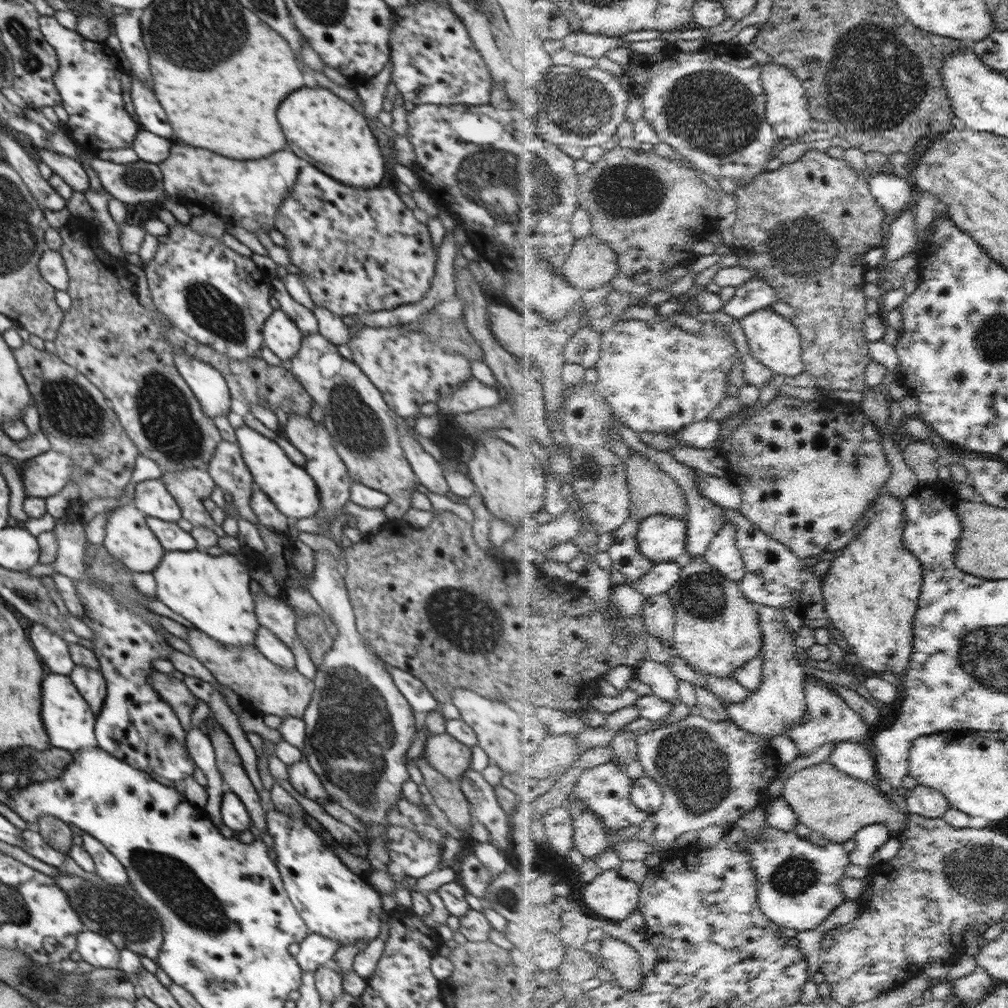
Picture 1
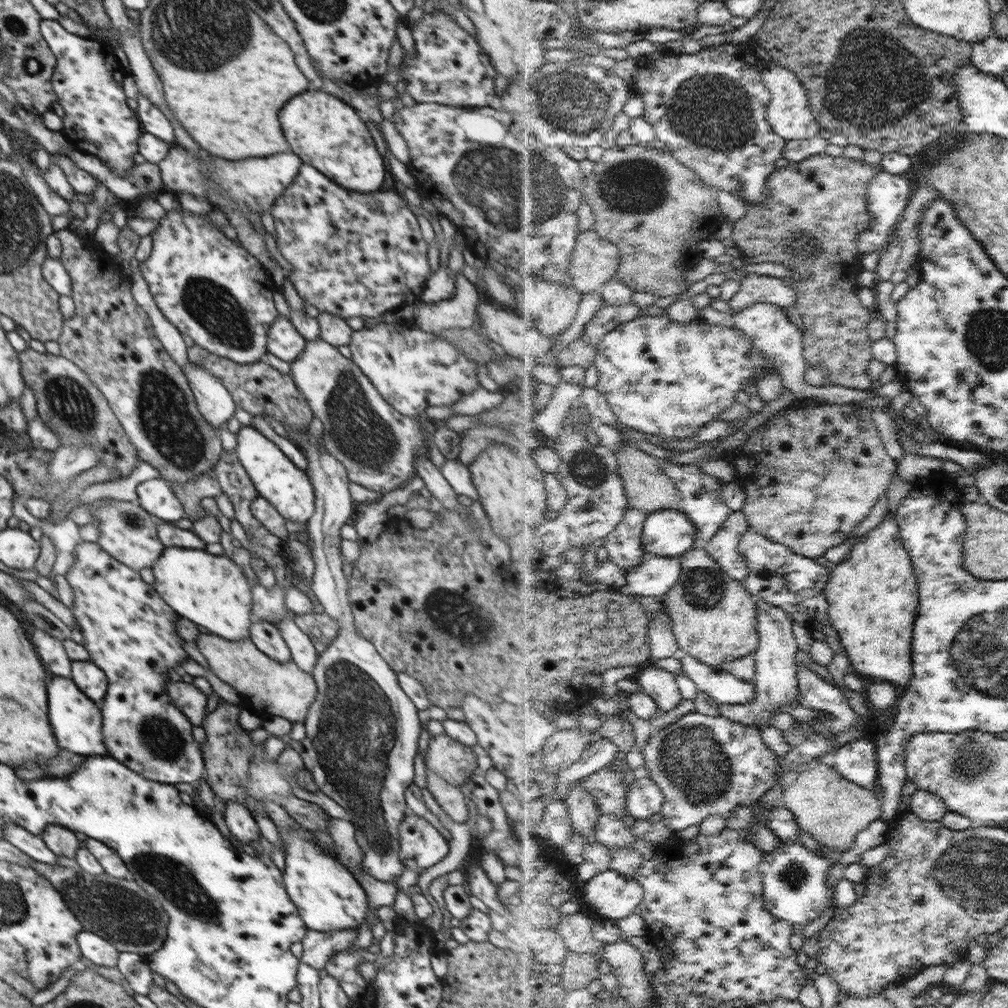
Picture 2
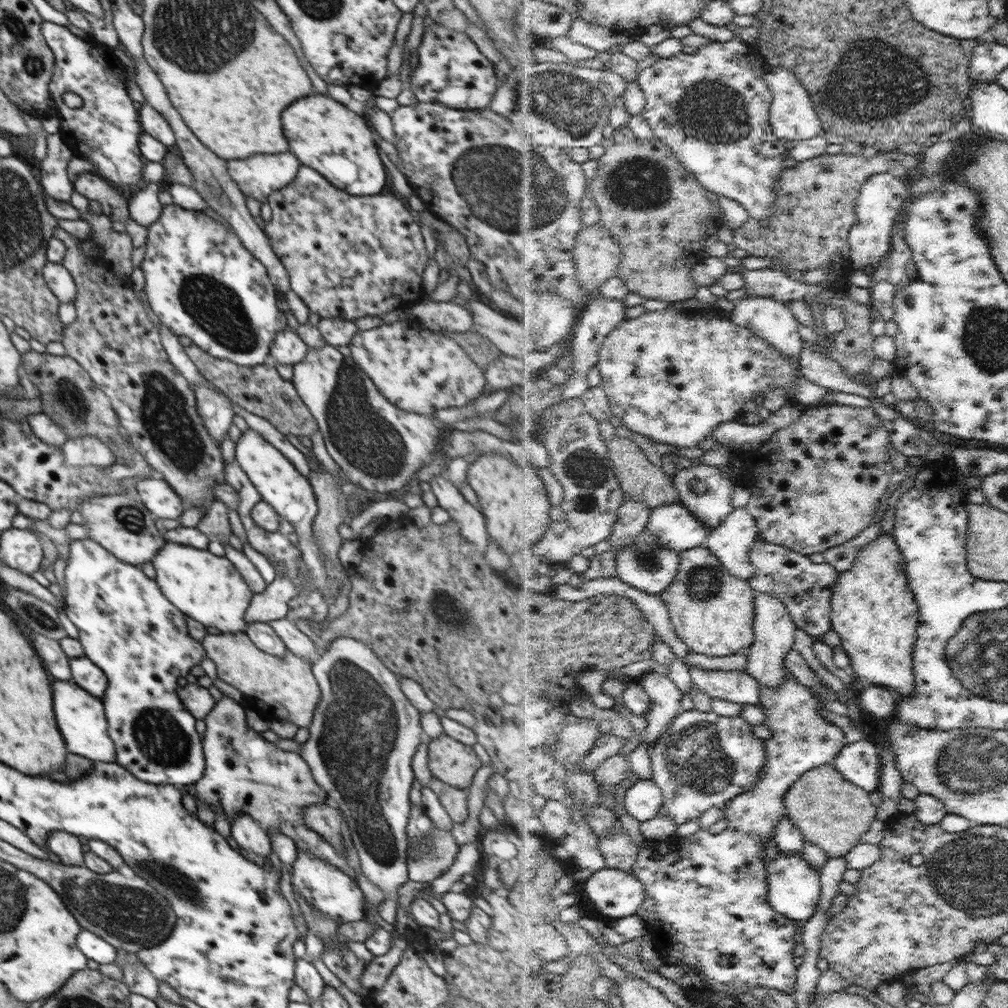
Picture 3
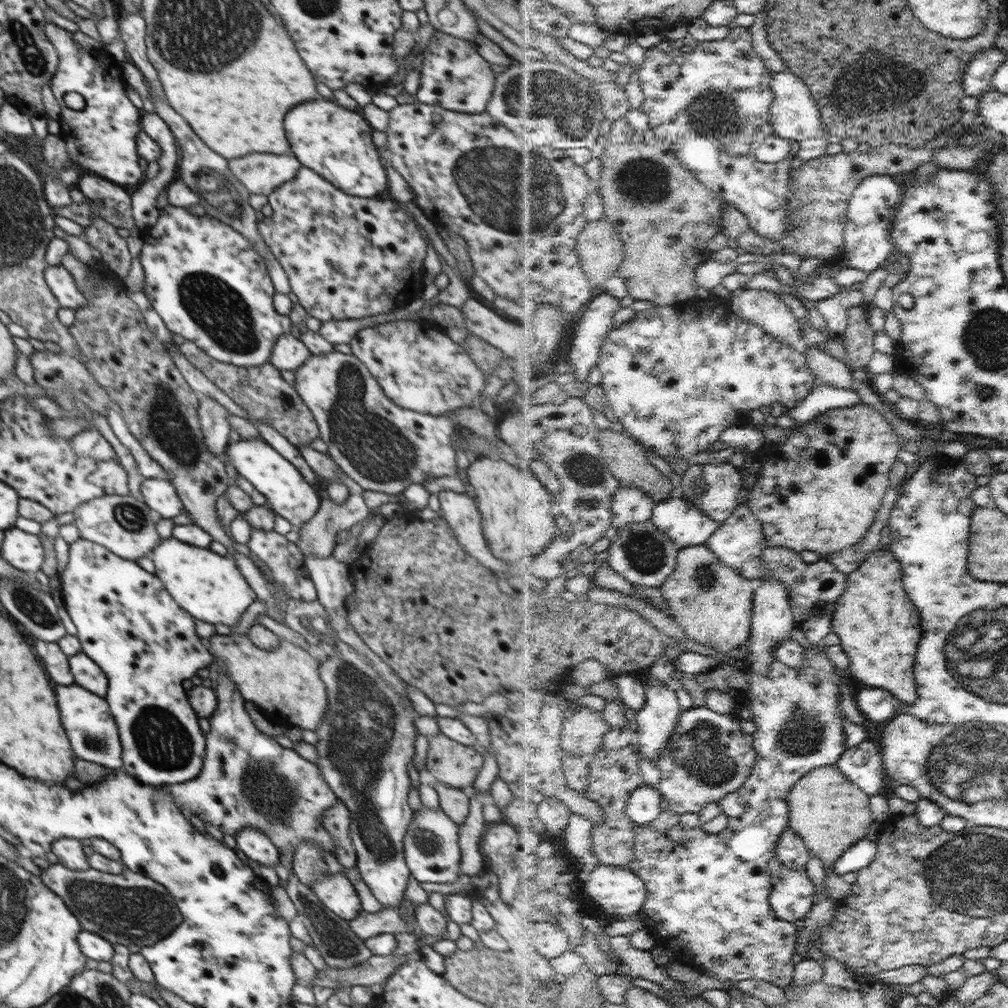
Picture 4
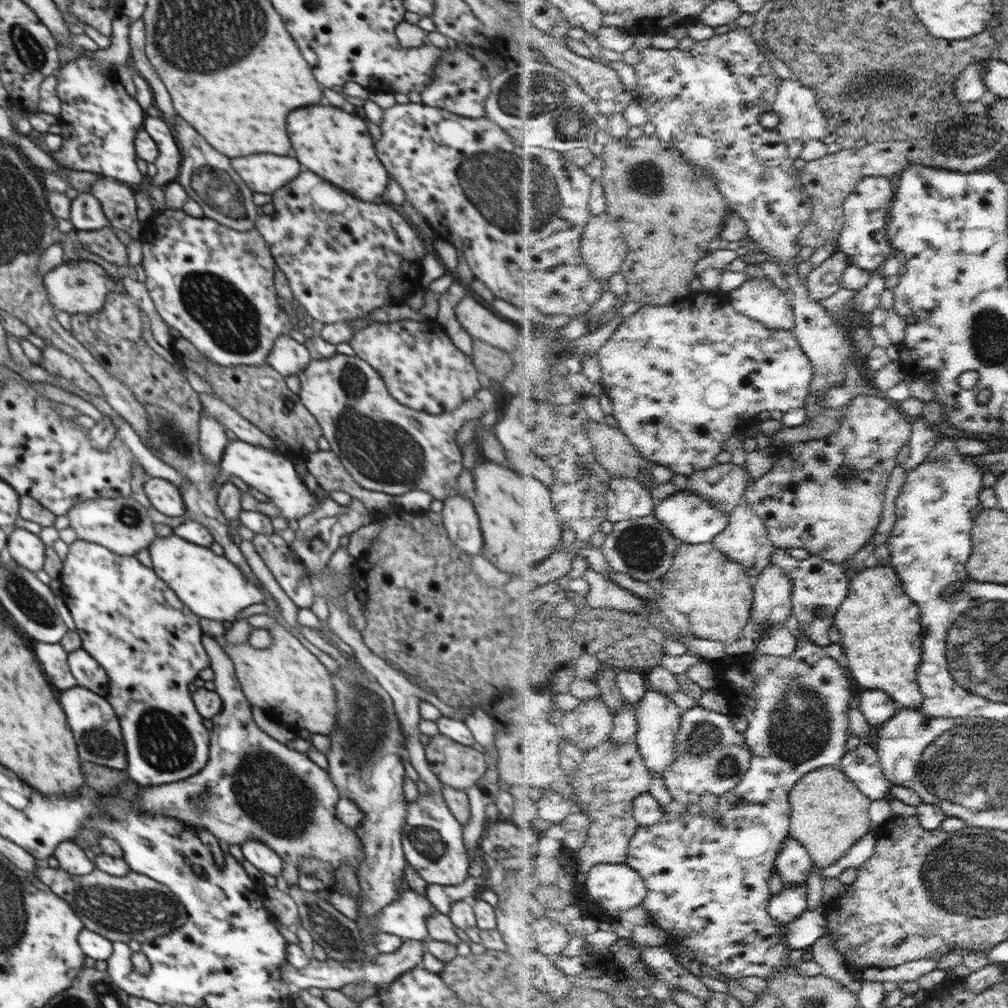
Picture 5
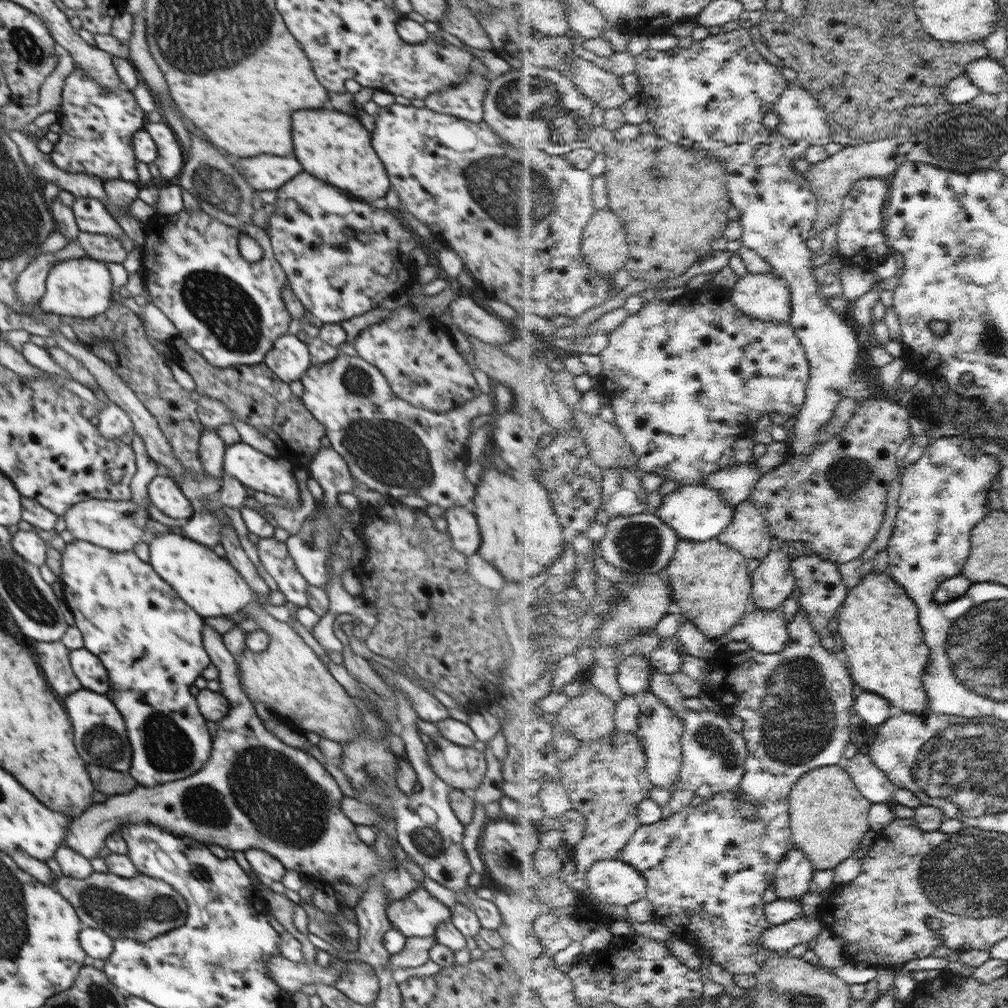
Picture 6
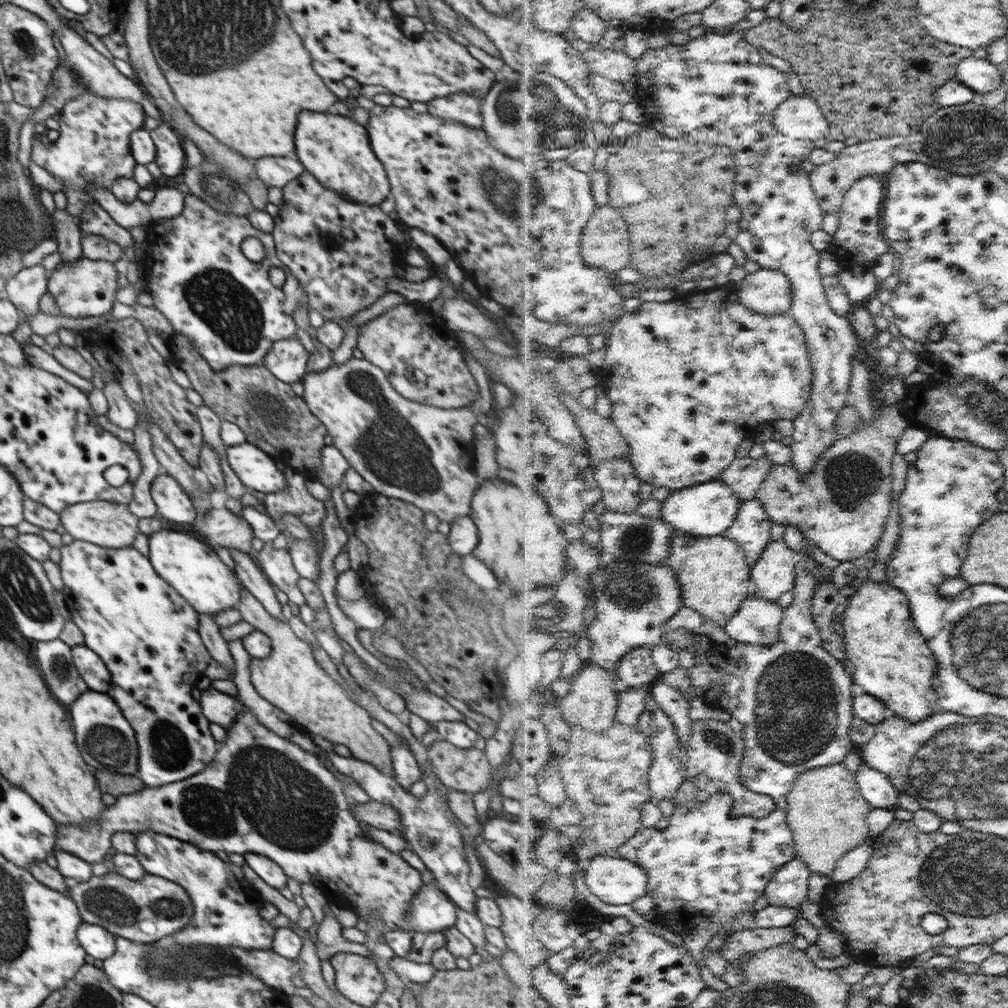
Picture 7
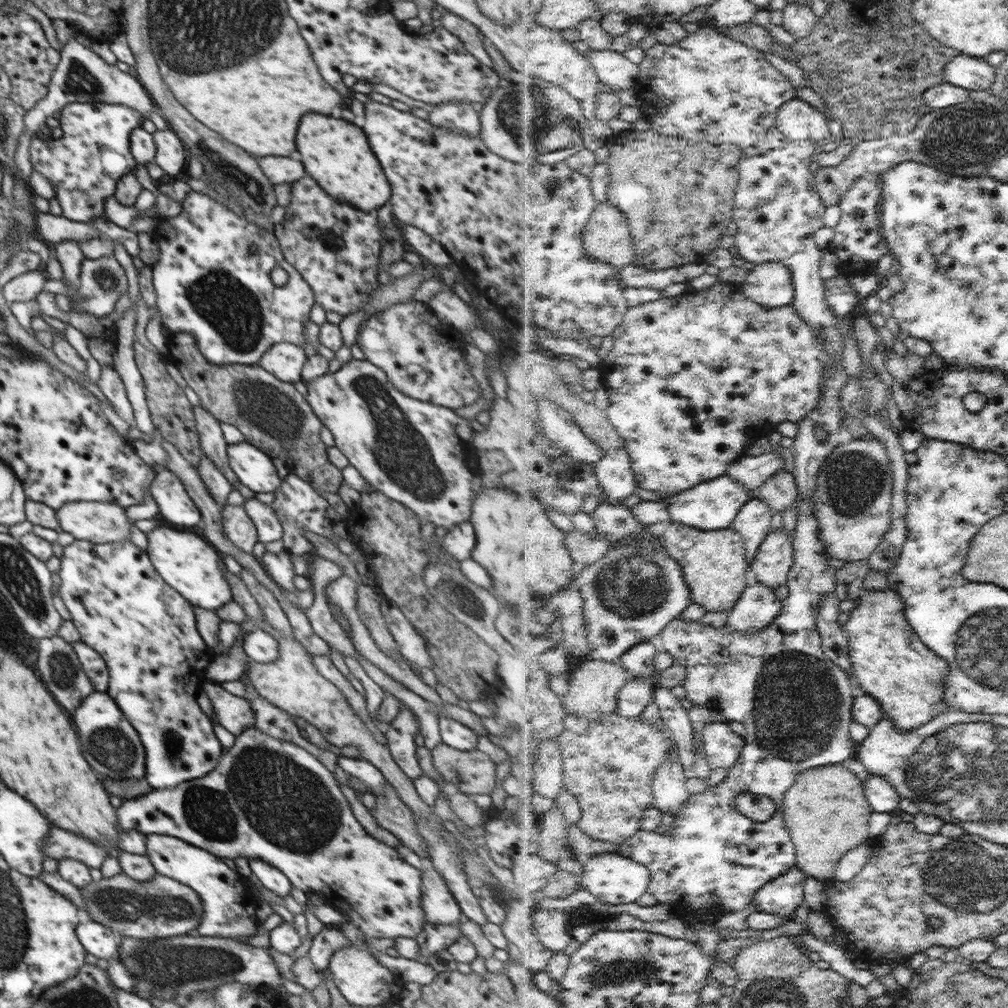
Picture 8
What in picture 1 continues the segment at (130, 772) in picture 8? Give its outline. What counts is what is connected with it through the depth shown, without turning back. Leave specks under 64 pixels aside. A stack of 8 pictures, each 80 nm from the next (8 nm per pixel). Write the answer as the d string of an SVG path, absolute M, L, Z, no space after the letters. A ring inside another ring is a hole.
M50 673L42 684L42 722L52 747L69 751L98 747L95 735L97 716L91 706L78 692L69 676Z

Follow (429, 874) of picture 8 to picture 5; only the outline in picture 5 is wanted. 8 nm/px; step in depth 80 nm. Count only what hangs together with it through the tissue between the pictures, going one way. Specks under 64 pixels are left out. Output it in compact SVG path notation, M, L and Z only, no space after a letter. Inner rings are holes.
M406 888L388 907L382 908L374 921L370 921L373 931L397 934L412 940L428 940L428 917L436 911L425 895Z

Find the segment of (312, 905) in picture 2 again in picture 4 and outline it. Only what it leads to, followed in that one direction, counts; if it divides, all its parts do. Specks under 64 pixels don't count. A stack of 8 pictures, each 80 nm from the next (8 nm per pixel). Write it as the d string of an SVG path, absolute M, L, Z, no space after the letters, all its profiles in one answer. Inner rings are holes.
M344 874L331 877L322 875L310 888L328 910L332 910L343 920L348 922L355 920L363 910L356 889Z

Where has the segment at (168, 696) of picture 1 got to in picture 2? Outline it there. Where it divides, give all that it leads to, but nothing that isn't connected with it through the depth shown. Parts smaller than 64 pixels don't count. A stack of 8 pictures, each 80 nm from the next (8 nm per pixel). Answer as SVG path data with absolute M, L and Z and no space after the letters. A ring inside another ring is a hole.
M167 680L165 689L175 705L188 717L193 726L203 723L203 718L208 713L206 704L208 704L208 696L197 688L194 683L186 683L185 681Z

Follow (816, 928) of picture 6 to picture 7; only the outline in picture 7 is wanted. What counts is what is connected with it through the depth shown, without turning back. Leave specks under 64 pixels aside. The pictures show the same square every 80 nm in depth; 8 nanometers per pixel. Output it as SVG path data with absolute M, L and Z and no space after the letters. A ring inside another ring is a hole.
M794 924L786 927L746 929L731 936L729 943L722 947L722 954L730 965L738 963L747 952L769 949L785 942L794 942L798 930Z

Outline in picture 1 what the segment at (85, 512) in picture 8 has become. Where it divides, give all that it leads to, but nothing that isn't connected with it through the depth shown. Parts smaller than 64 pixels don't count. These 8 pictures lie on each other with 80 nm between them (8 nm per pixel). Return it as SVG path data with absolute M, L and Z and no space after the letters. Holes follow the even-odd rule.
M134 504L116 507L107 514L103 547L132 572L152 573L165 555L163 546L148 526L147 516Z

